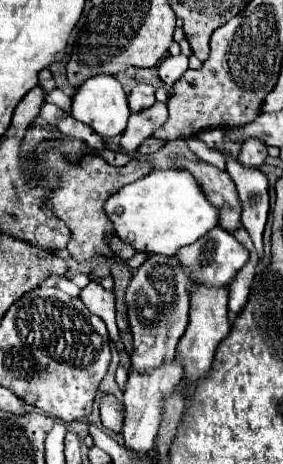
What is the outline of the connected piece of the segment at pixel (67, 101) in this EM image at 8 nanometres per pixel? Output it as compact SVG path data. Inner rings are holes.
M59 88L51 90L51 92L45 96L45 102L51 102L51 104L59 106L61 110L69 110L69 108L71 108L71 98L69 98L65 92L61 92Z

